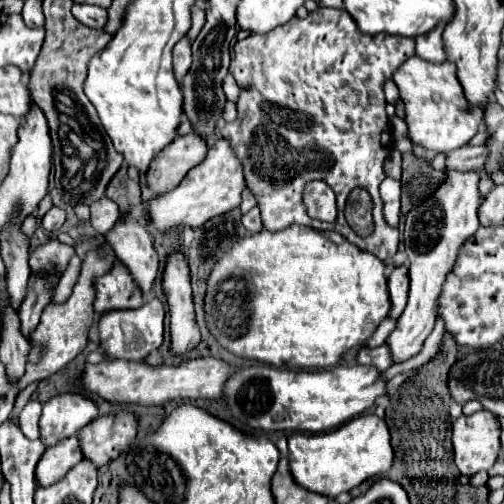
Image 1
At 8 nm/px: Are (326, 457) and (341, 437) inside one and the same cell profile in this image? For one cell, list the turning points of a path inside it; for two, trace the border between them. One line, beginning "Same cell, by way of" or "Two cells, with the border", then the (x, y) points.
Same cell, by way of (329, 445)

